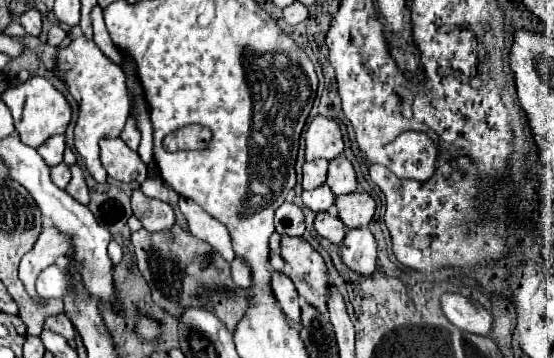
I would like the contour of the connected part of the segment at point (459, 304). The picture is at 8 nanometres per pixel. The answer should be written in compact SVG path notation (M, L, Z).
M443 294L441 308L457 328L479 336L489 336L493 316L479 302L461 294Z

